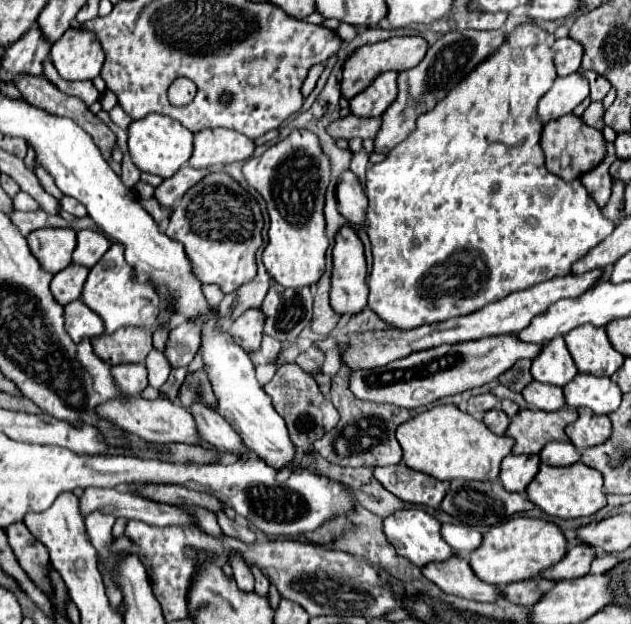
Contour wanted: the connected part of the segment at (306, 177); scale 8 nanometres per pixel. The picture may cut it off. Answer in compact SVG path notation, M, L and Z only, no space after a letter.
M293 129L289 137L271 145L263 155L243 163L245 181L261 193L271 217L269 245L263 251L263 265L283 287L299 289L313 285L325 271L325 251L329 247L325 225L325 191L331 181L331 161L319 145L319 137L309 129Z

